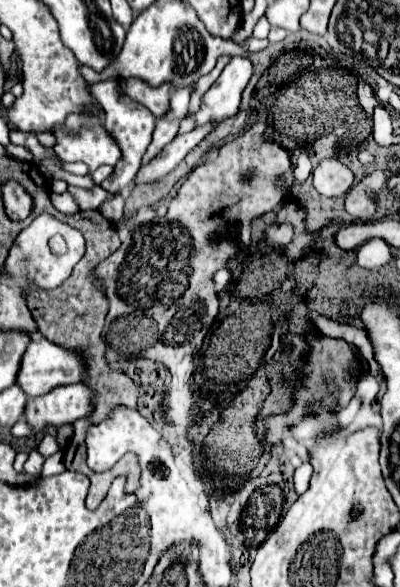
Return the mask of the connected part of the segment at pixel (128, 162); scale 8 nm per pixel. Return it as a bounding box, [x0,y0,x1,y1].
[92,81,156,191]

